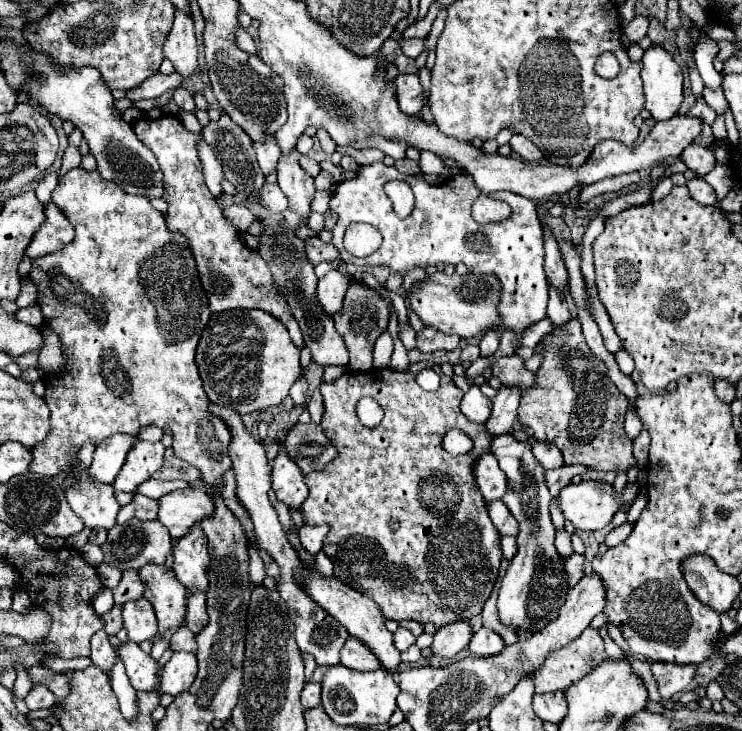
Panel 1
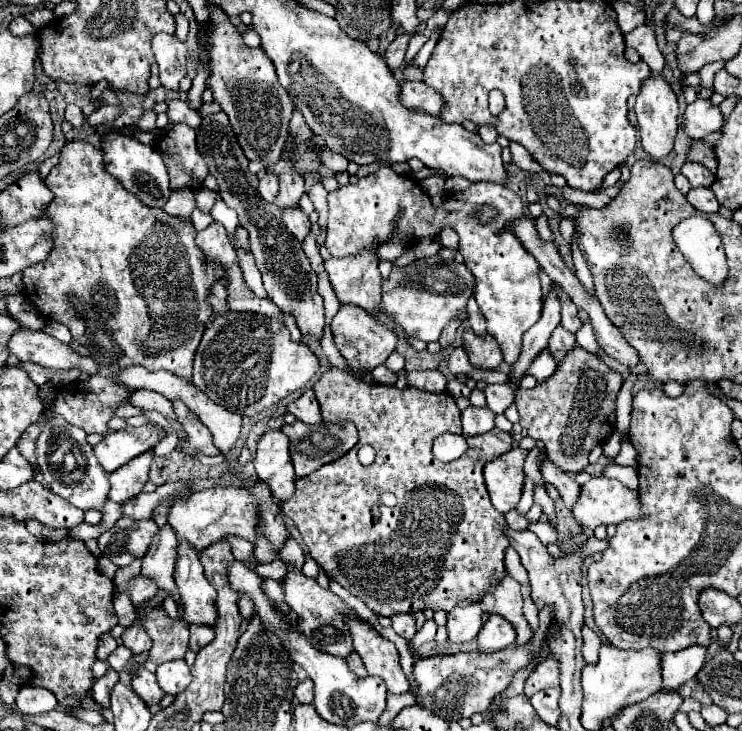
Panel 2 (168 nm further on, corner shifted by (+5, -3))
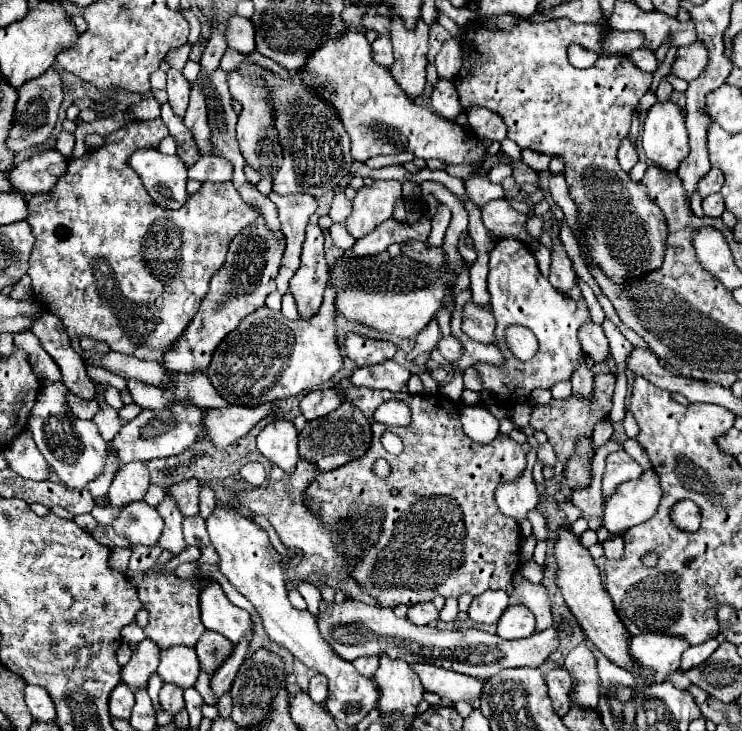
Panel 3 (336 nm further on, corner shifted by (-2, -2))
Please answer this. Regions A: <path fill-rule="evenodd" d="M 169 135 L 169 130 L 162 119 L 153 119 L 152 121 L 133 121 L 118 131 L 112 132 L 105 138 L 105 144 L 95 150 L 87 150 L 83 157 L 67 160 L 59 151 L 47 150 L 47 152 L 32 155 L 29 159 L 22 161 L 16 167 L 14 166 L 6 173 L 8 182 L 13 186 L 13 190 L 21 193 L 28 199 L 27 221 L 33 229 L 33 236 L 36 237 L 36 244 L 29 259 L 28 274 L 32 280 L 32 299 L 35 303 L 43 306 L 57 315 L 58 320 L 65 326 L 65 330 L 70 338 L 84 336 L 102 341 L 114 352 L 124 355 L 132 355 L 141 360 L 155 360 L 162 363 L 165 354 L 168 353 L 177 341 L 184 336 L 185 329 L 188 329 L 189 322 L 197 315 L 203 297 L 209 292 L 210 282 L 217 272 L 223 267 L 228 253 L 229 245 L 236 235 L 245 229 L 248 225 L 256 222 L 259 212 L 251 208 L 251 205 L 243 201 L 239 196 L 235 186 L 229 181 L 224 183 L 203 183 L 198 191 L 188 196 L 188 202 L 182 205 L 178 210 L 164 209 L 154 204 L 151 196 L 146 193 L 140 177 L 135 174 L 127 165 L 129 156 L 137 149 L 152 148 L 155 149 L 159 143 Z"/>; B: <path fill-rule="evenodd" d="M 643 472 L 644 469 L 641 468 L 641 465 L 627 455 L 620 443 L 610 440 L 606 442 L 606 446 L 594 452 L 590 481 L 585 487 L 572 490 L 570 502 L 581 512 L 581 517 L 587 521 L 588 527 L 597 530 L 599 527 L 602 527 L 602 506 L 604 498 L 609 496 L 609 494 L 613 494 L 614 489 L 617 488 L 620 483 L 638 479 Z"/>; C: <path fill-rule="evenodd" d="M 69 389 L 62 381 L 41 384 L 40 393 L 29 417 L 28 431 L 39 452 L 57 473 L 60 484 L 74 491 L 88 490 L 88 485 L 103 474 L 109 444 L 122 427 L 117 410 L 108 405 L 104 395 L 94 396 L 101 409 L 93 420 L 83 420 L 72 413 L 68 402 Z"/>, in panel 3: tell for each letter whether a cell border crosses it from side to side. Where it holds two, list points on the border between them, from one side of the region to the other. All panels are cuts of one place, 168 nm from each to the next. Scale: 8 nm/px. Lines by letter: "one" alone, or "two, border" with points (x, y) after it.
A: two, border (68, 160), (64, 174), (50, 192), (34, 195), (28, 199)
B: two, border (621, 448), (613, 451), (605, 459), (601, 478), (601, 494), (604, 497)
C: two, border (92, 420), (98, 434), (108, 444)

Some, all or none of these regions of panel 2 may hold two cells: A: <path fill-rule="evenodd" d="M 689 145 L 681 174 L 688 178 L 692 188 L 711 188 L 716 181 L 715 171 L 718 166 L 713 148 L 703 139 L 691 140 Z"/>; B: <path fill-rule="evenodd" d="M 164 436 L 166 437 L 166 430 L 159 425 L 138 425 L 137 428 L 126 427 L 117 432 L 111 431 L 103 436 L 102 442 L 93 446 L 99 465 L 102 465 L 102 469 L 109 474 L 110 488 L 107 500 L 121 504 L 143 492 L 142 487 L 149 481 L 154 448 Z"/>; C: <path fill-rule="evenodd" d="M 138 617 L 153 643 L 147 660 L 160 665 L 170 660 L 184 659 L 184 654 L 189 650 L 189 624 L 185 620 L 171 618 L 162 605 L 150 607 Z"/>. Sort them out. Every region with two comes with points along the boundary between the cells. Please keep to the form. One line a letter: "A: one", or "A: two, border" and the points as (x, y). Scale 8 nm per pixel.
A: two, border (686, 162), (695, 161), (714, 173)
B: two, border (152, 451), (149, 450), (135, 456), (119, 468), (116, 468), (109, 475)
C: one

